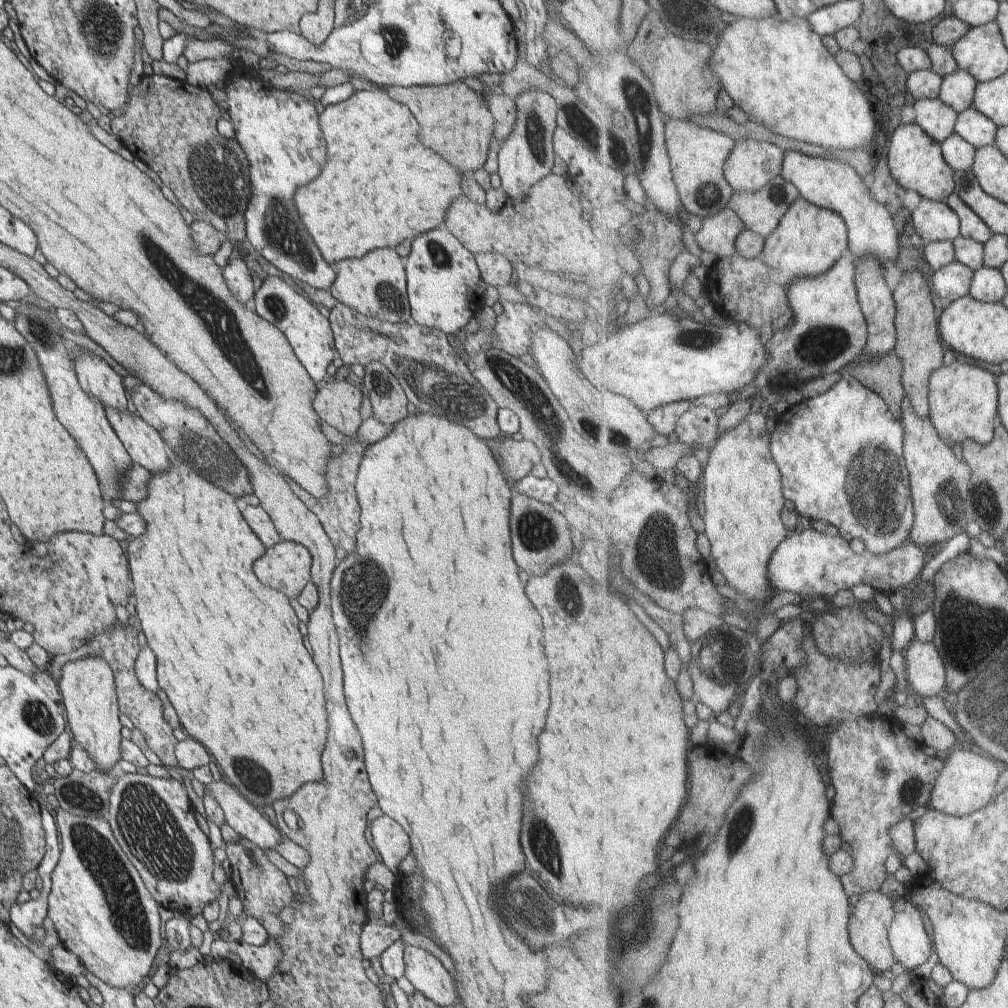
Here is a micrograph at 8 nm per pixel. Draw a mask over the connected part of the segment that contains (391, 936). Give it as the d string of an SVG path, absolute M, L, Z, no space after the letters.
M368 920L363 926L359 938L360 950L364 960L368 962L372 958L378 958L388 946L401 938L400 932L399 929L392 928L386 922Z

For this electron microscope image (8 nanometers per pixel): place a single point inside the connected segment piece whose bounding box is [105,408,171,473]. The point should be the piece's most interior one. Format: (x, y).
(145, 445)

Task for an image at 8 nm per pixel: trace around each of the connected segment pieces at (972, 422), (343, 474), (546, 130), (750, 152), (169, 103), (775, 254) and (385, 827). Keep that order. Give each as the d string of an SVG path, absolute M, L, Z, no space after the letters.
M956 360L949 366L943 366L937 370L931 380L931 405L933 421L936 423L940 434L952 445L958 443L964 444L966 440L974 438L974 440L982 442L982 444L990 444L995 440L998 427L1003 422L1001 415L1001 384L999 377L992 374L986 368L980 368L976 364L970 362L962 362Z
M354 442L354 444L348 444L346 448L343 448L342 445L335 451L326 469L326 482L328 483L329 491L327 497L317 499L303 488L300 488L295 482L284 477L289 482L293 493L296 494L296 496L318 517L318 520L322 523L333 545L335 547L340 546L347 554L350 554L350 552L354 550L356 534L358 534L358 531L361 529L361 522L359 519L361 508L357 499L355 482L360 461L367 448L368 447L364 446L362 442Z
M526 89L514 100L517 104L517 121L509 137L501 143L497 154L497 173L509 201L520 202L531 193L532 186L552 173L555 156L552 135L557 126L557 109L554 98L545 91Z
M742 139L726 162L725 174L738 191L759 191L783 174L786 161L787 150L784 147L768 141Z
M155 74L143 76L138 84L133 86L132 90L129 90L129 98L132 100L129 100L128 98L128 102L126 104L128 106L127 114L125 113L120 120L116 120L116 124L114 124L110 130L114 130L114 134L120 134L119 140L121 142L122 130L132 126L132 128L134 128L134 136L132 136L132 138L134 138L134 144L124 144L124 142L121 142L121 144L124 147L127 147L135 157L148 164L148 166L151 167L156 174L158 174L160 180L162 180L162 182L168 186L172 192L174 192L175 201L183 205L194 218L211 223L216 230L219 230L224 234L225 238L228 238L232 242L242 242L247 238L245 234L245 212L247 204L249 203L249 198L251 197L248 159L235 138L226 139L218 133L218 129L216 129L216 122L218 122L220 118L225 117L225 114L224 111L222 111L221 108L214 103L209 91L200 88L190 88L190 90L185 90L184 88L186 88L186 84L184 84L184 82L180 79L171 79L169 77Z
M802 196L783 218L779 229L768 237L766 250L755 259L747 259L740 253L731 257L721 257L712 267L707 290L711 299L732 316L731 319L749 322L760 329L766 337L780 329L791 327L796 322L795 308L790 300L790 288L800 277L815 277L827 273L851 250L851 228L847 218L838 211L810 202Z
M383 815L371 826L372 838L385 866L397 876L398 865L411 852L411 838L396 819Z

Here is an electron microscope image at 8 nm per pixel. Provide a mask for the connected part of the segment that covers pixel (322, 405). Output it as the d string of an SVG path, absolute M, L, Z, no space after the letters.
M328 378L320 387L313 400L313 408L318 416L338 432L342 432L346 437L354 437L359 426L363 423L360 417L360 404L362 402L362 392L353 384L345 380L337 382L333 378Z

